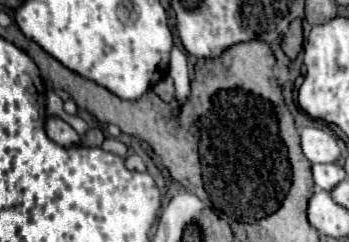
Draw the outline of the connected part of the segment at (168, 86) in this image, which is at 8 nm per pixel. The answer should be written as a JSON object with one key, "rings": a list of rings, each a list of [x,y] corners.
{"rings":[[[170,76],[162,78],[156,86],[154,86],[154,92],[158,96],[162,96],[162,100],[172,100],[174,98],[174,82],[170,80]]]}

